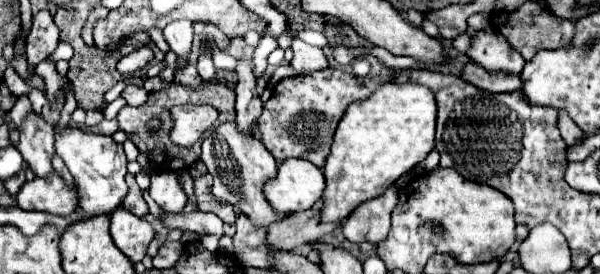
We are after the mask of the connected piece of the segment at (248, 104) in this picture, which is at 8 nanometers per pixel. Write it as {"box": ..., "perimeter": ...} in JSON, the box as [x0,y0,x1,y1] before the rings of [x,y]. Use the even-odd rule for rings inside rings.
{"box":[235,58,263,132],"perimeter":[[[241,58],[237,60],[237,68],[235,68],[239,82],[235,88],[237,94],[237,126],[243,128],[243,132],[253,132],[253,126],[263,110],[263,102],[257,96],[255,90],[255,76],[253,76],[253,66],[251,60]]]}

